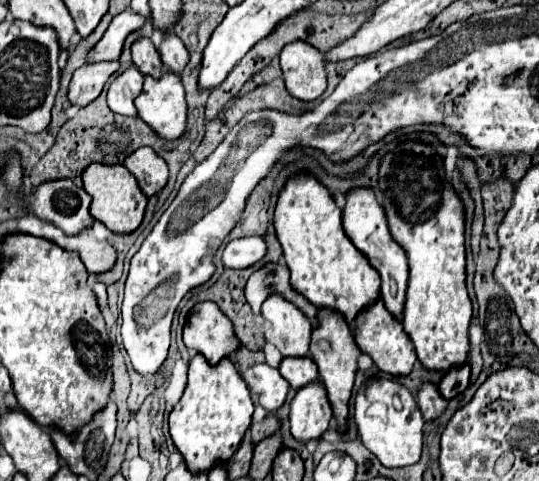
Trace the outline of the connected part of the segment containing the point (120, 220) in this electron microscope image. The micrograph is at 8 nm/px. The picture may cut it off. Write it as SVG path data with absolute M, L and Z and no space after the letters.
M88 165L82 173L82 181L86 193L92 197L92 217L102 221L106 227L118 233L132 233L142 223L146 195L138 189L138 183L124 165Z

